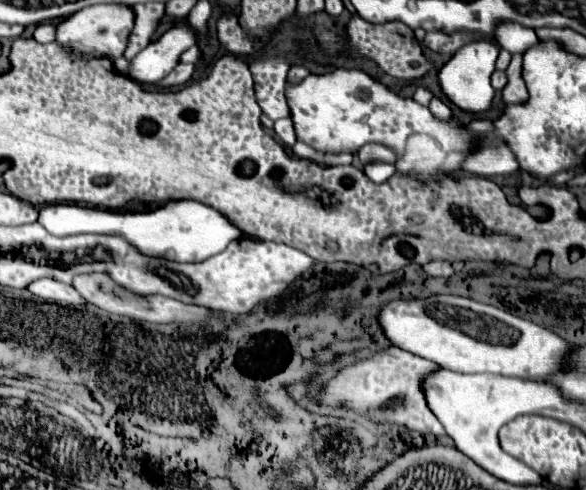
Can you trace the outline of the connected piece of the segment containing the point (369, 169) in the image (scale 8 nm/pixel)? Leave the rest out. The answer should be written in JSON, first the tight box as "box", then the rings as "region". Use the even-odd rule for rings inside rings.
{"box":[363,162,397,182],"region":[[[367,162],[365,166],[363,166],[363,172],[373,180],[373,182],[385,182],[385,180],[389,180],[397,170],[395,170],[395,166],[393,164],[383,164],[383,162]]]}

